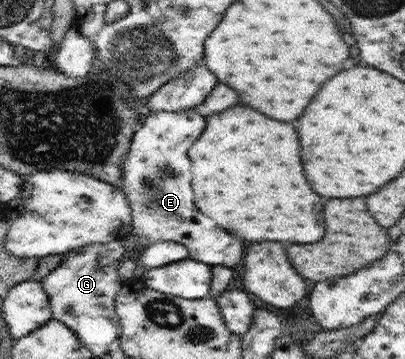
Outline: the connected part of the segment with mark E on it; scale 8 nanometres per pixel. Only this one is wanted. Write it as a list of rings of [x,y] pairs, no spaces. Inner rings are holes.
[[[197,108],[151,111],[135,132],[123,170],[123,192],[131,208],[133,227],[123,238],[125,259],[131,256],[143,239],[149,240],[149,244],[180,242],[187,247],[193,260],[204,262],[212,268],[217,264],[233,268],[243,258],[245,242],[219,228],[211,218],[201,214],[193,202],[193,166],[187,158],[187,150],[201,136],[207,126],[205,122],[205,116],[199,114]],[[167,173],[171,178],[164,178]]]

